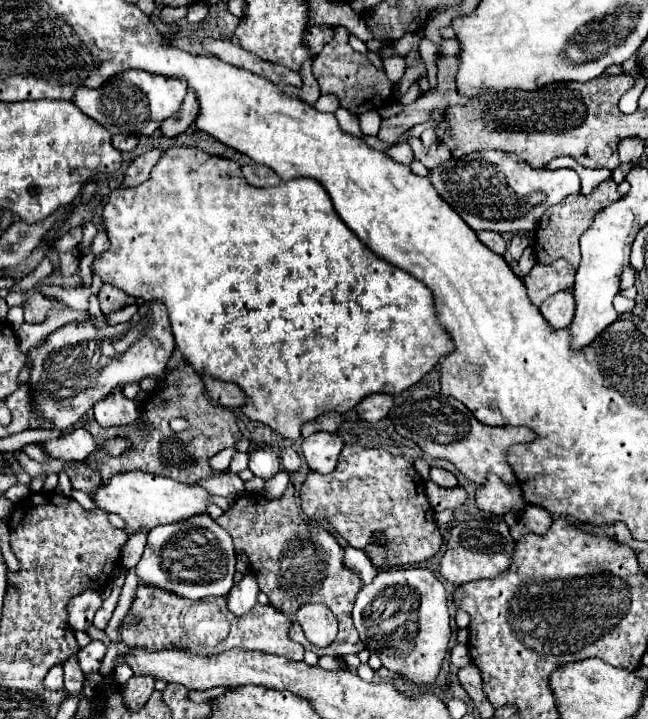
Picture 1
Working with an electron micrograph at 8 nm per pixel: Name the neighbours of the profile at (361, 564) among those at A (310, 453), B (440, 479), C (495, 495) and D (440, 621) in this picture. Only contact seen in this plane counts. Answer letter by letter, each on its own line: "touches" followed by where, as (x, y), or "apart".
A: apart
B: apart
C: apart
D: touches (373, 579)

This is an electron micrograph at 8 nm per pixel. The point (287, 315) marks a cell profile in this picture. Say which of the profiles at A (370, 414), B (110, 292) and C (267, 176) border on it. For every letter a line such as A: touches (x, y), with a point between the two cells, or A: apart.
A: touches (373, 393)
B: touches (120, 289)
C: touches (255, 185)

